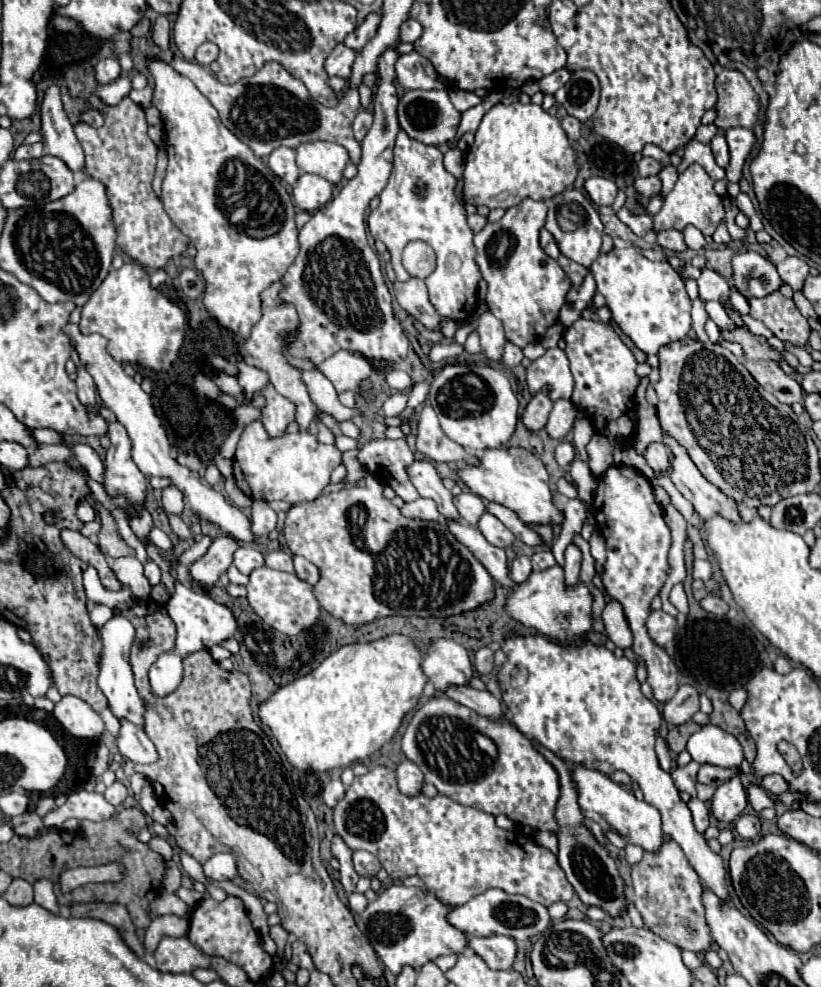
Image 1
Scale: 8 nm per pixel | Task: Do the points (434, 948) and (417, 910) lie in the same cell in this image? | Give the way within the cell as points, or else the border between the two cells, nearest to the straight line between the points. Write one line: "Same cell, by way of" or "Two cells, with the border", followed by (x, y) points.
Same cell, by way of (426, 927)

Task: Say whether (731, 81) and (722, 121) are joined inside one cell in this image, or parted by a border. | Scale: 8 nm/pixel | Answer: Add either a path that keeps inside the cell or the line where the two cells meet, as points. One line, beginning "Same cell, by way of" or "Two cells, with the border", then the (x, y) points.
Same cell, by way of (737, 102)

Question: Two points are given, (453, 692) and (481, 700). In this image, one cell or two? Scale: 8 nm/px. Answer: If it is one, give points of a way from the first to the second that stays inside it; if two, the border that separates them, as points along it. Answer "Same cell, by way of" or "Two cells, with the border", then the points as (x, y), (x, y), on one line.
Same cell, by way of (467, 692)

